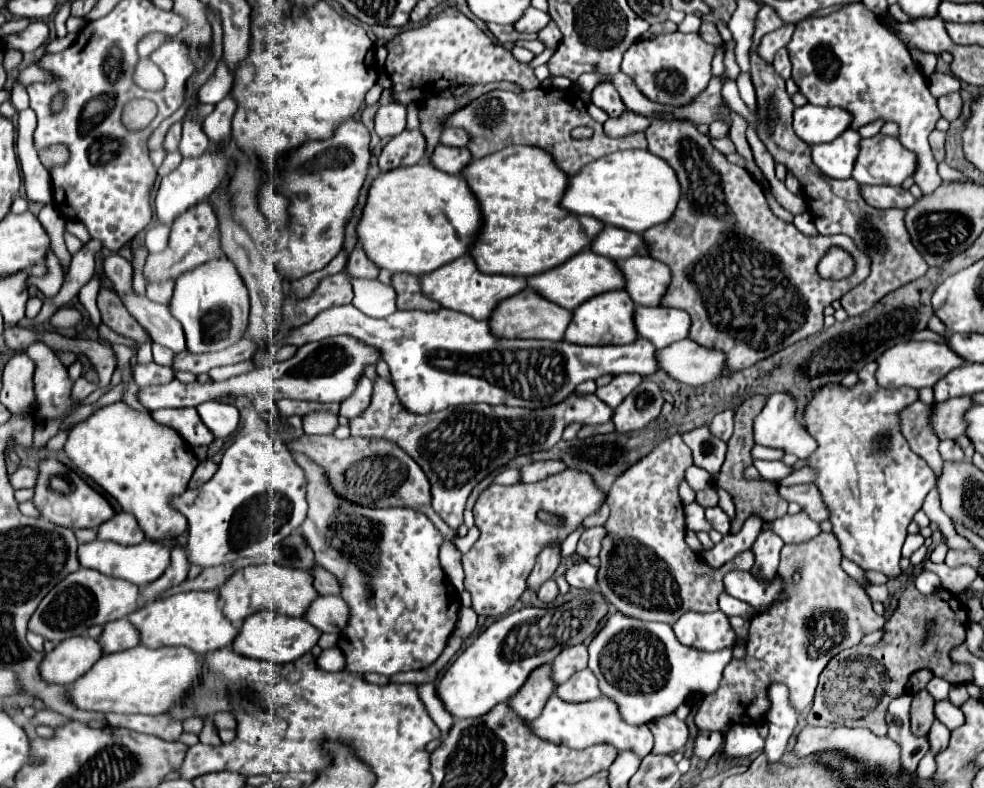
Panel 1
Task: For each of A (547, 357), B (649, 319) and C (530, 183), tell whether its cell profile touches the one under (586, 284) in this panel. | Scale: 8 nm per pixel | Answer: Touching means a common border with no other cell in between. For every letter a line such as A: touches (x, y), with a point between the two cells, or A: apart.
A: apart
B: apart
C: touches (559, 265)

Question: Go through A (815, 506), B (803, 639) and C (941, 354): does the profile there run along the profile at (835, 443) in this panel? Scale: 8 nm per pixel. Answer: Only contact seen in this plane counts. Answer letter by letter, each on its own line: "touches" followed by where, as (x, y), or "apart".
A: touches (823, 499)
B: touches (838, 543)
C: touches (884, 386)

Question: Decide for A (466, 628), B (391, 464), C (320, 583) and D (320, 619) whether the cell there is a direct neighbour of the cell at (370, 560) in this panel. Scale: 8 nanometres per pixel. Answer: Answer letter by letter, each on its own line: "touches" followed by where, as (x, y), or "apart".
A: touches (456, 620)
B: touches (363, 505)
C: touches (333, 576)
D: touches (348, 611)

